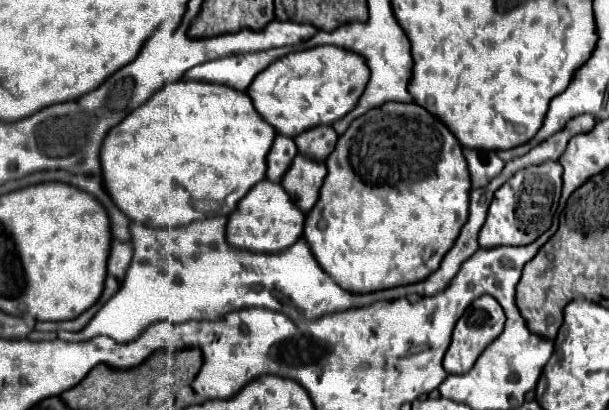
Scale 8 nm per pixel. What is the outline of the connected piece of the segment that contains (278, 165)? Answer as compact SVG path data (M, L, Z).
M279 134L271 146L271 152L267 156L267 178L273 182L281 182L283 174L293 162L293 156L297 154L295 140L289 136Z

